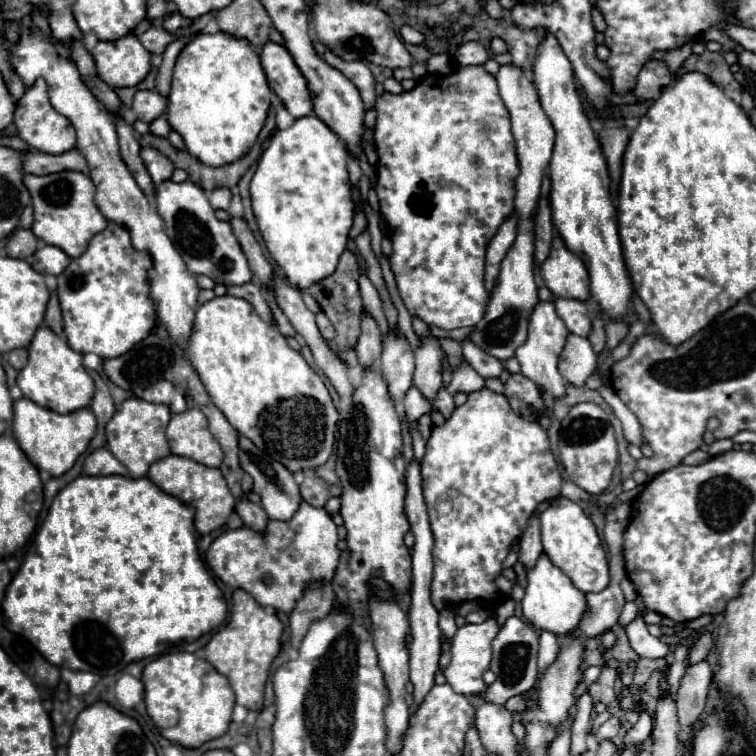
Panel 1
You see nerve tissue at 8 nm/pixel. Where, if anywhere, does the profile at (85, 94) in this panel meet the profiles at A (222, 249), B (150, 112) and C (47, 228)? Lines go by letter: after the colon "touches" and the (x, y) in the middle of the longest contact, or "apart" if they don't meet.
A: touches (170, 239)
B: apart
C: touches (94, 199)

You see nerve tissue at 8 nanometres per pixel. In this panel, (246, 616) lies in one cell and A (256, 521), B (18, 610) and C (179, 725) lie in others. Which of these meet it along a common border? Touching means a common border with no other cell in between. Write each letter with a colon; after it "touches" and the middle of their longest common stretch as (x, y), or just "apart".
A: apart
B: touches (226, 618)
C: touches (222, 675)

